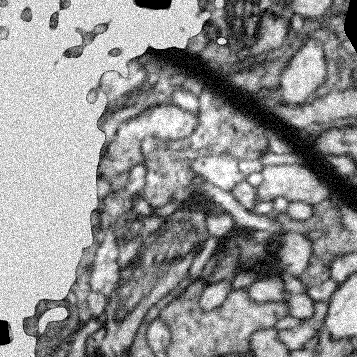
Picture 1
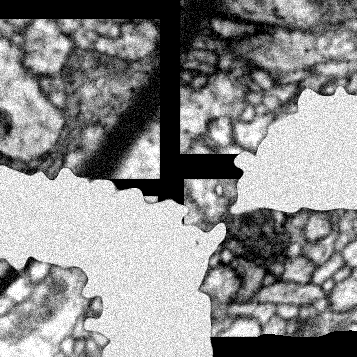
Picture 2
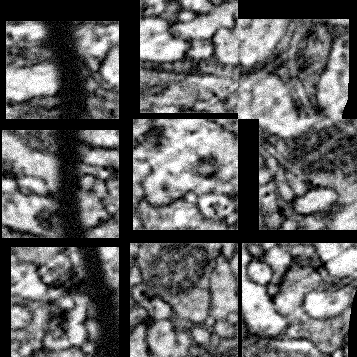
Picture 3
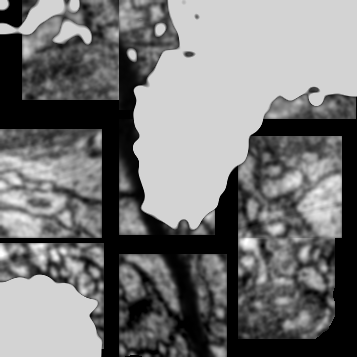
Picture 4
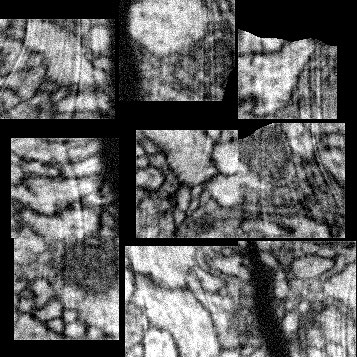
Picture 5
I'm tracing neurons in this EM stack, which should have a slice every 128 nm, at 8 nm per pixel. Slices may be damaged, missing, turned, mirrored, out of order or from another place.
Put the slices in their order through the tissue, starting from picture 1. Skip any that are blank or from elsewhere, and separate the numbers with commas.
1, 3, 4, 5, 2

